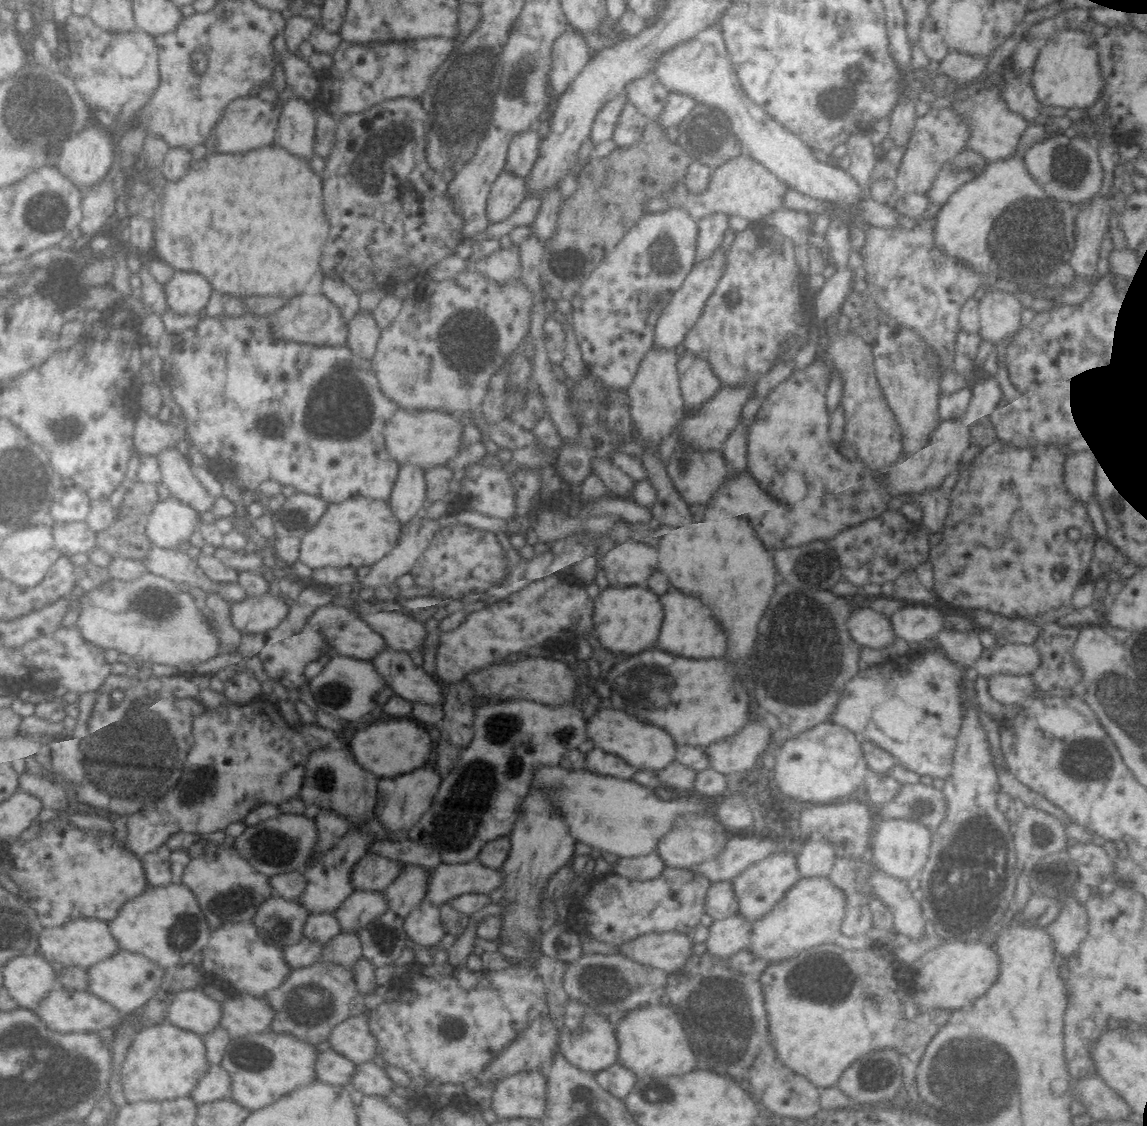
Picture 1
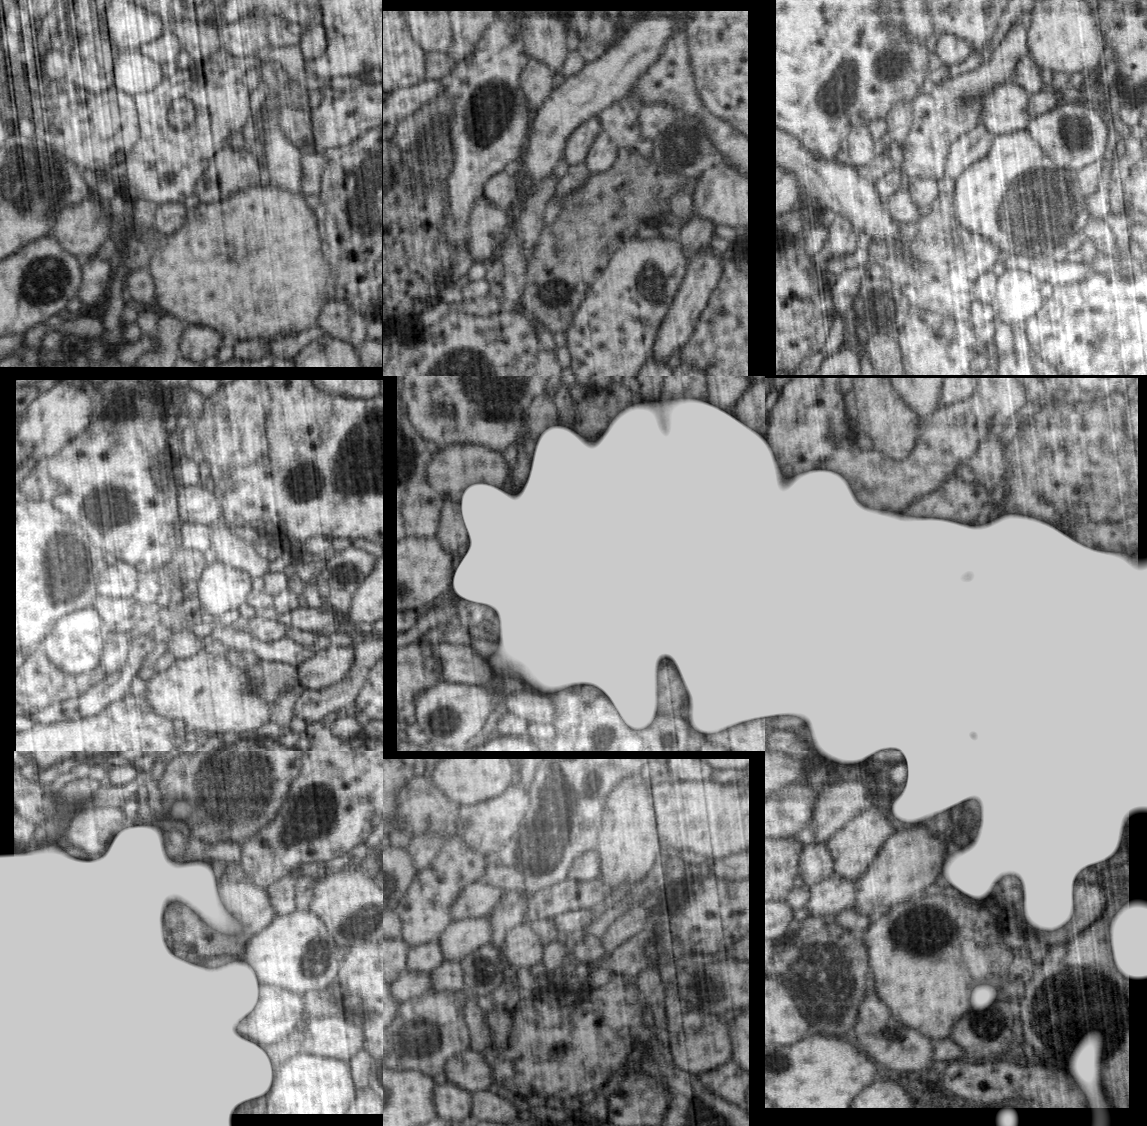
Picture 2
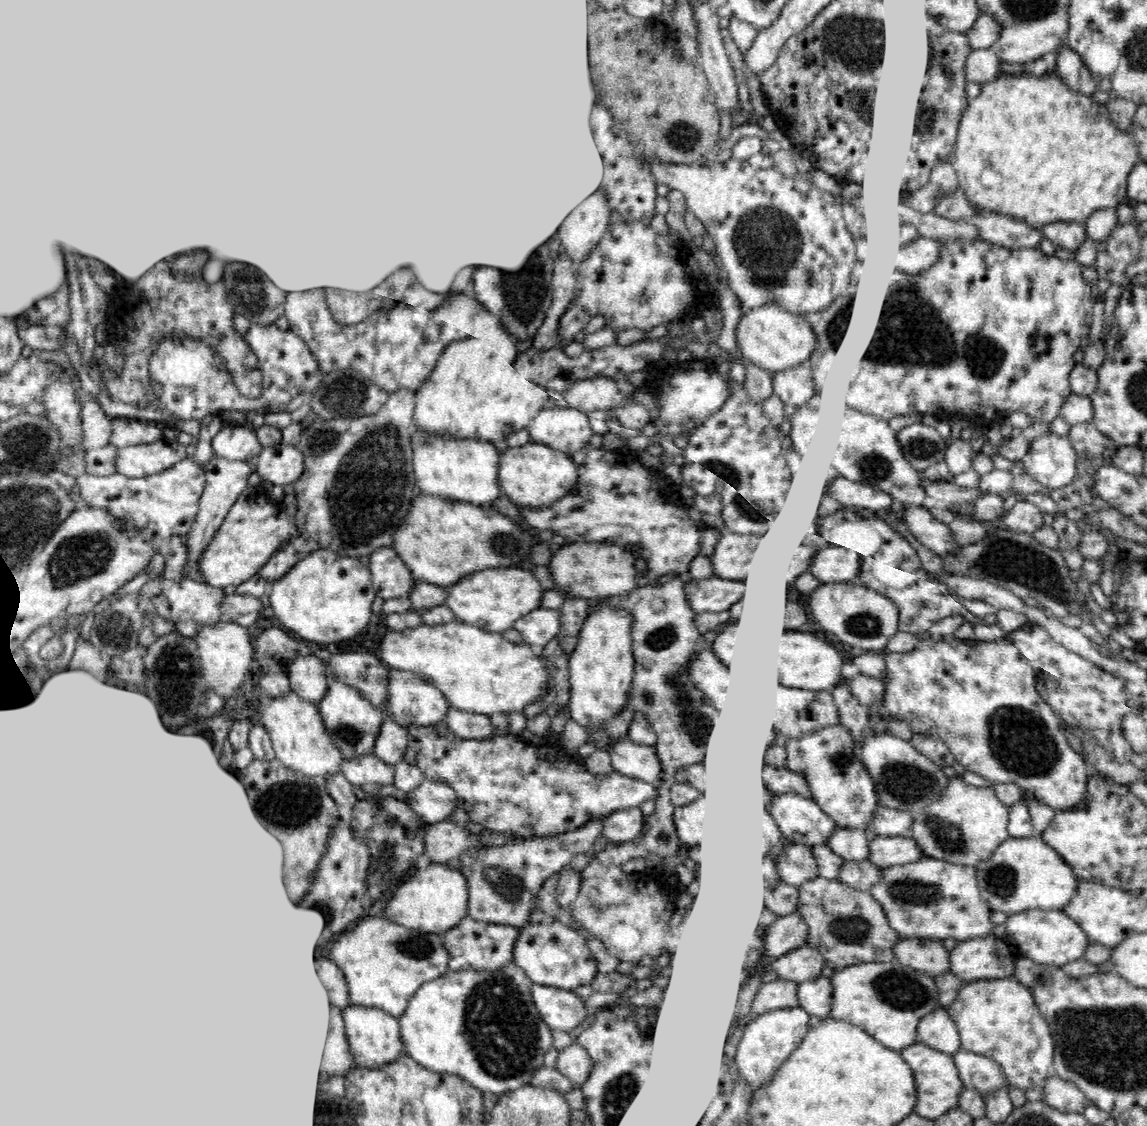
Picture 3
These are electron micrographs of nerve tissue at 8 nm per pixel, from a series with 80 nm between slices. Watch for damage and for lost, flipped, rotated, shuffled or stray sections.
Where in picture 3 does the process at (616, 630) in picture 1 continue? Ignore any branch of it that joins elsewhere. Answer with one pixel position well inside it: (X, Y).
(535, 475)

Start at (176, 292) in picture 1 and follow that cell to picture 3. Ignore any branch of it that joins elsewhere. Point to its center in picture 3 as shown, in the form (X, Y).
(1070, 236)

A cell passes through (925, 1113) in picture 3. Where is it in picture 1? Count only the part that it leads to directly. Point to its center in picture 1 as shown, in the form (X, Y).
(216, 1122)

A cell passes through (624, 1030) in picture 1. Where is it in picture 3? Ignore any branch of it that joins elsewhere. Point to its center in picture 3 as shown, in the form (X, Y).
(434, 900)

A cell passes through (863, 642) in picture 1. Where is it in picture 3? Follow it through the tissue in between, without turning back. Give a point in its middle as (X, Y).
(283, 463)

